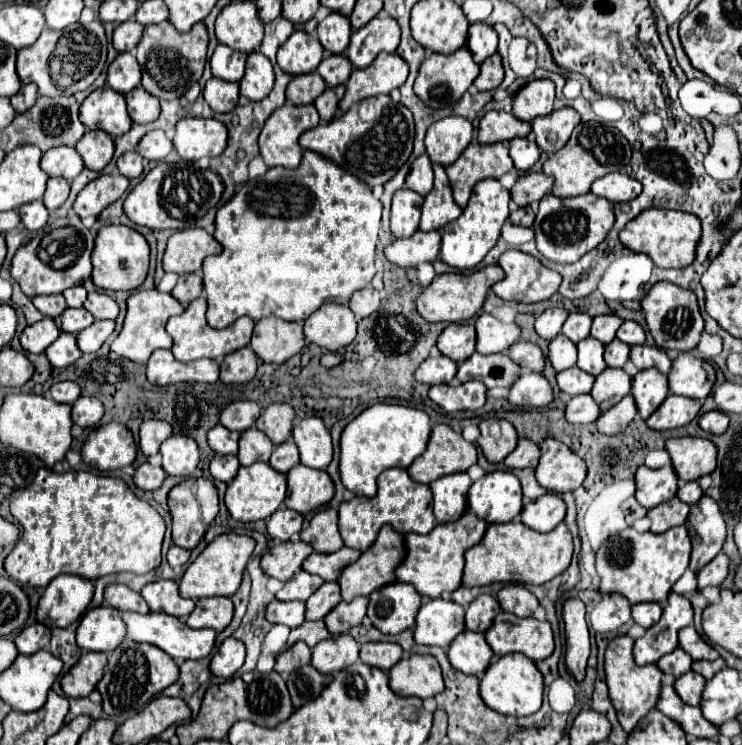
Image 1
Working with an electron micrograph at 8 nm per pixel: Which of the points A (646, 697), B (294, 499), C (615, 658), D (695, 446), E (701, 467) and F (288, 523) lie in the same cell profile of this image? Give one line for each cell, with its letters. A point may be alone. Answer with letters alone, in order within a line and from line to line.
A C
B
D E
F

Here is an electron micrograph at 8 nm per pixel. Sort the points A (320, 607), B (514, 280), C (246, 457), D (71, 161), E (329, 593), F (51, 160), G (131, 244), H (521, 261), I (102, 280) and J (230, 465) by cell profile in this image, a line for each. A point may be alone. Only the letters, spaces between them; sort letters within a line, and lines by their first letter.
A E
B H
C
D F
G I
J

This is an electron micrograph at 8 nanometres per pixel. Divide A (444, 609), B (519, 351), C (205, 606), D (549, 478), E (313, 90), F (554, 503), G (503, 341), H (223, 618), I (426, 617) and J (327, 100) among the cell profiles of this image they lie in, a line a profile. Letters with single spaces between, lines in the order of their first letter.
A I
B
C H
D
E
F
G
J

